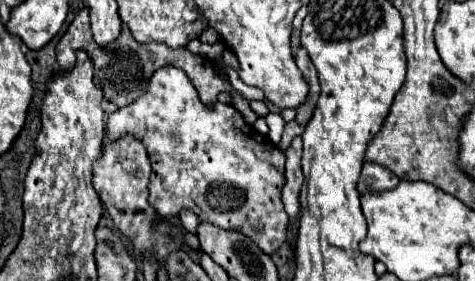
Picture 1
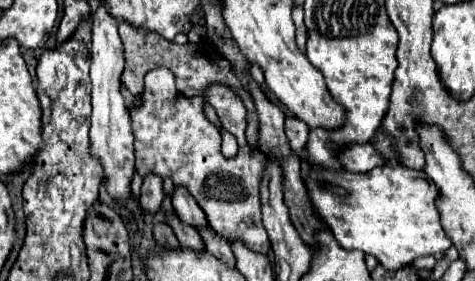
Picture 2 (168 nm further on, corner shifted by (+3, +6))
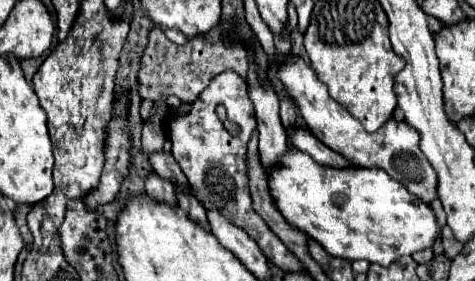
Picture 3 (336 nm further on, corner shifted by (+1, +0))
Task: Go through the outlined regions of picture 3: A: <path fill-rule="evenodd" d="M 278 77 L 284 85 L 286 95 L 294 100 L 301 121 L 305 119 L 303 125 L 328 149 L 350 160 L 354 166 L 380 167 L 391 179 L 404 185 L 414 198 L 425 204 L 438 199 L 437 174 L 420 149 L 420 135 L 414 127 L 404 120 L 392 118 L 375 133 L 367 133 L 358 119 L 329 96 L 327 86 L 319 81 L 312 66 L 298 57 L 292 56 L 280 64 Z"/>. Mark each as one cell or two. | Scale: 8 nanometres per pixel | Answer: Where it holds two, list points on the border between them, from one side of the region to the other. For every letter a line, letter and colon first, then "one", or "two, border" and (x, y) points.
A: one

